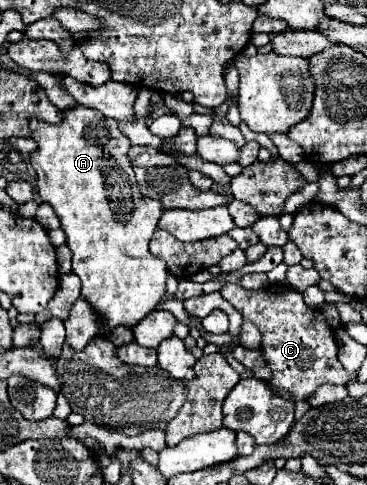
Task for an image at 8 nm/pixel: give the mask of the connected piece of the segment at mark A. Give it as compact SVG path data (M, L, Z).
M76 104L74 108L62 110L62 124L46 124L36 118L30 120L32 138L38 150L32 154L32 166L36 170L36 186L42 202L50 204L68 238L72 250L72 272L82 282L82 296L96 308L102 318L100 336L116 326L136 326L146 314L150 314L166 294L168 268L164 260L156 258L148 250L148 242L162 216L162 204L144 196L138 188L132 162L128 158L130 140L120 132L112 118L102 116L96 110Z

